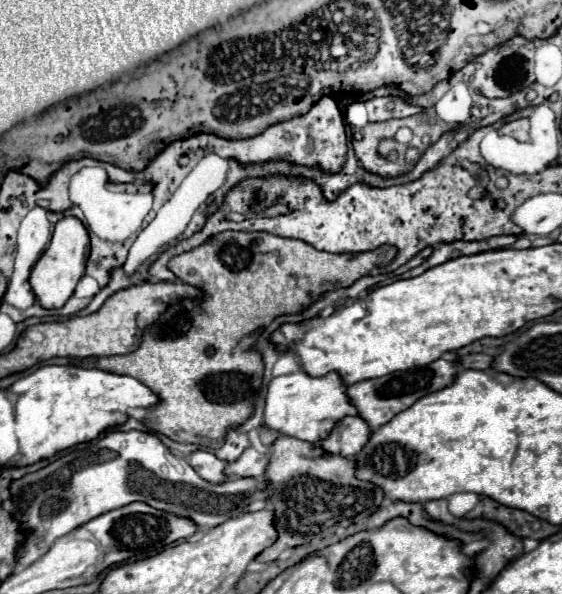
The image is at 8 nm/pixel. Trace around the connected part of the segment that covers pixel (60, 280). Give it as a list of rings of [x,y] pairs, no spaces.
[[[64,217],[56,223],[52,241],[50,241],[48,249],[42,253],[42,257],[38,259],[38,263],[34,265],[32,275],[30,275],[32,291],[44,309],[60,309],[70,299],[80,277],[84,275],[84,267],[86,267],[86,259],[88,259],[88,247],[90,247],[88,233],[76,217]]]

